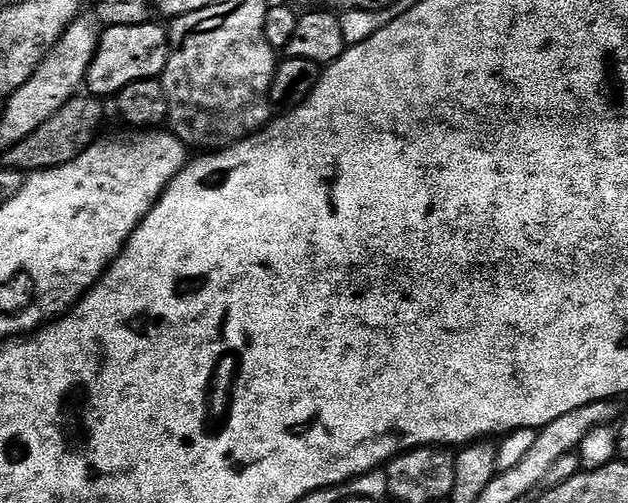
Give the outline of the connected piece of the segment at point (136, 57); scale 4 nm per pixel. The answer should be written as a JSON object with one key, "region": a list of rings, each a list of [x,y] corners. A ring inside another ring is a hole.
{"region":[[[152,20],[140,26],[108,26],[100,33],[95,55],[88,66],[85,83],[85,90],[88,95],[100,100],[107,100],[119,94],[121,88],[125,88],[129,84],[137,84],[137,80],[159,78],[162,75],[165,64],[169,60],[171,39],[169,37],[168,27],[166,25],[158,26],[157,22]]]}

